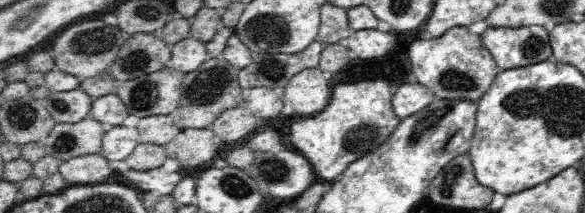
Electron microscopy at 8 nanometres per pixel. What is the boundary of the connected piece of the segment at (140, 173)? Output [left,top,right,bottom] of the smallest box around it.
[127,168,181,195]

